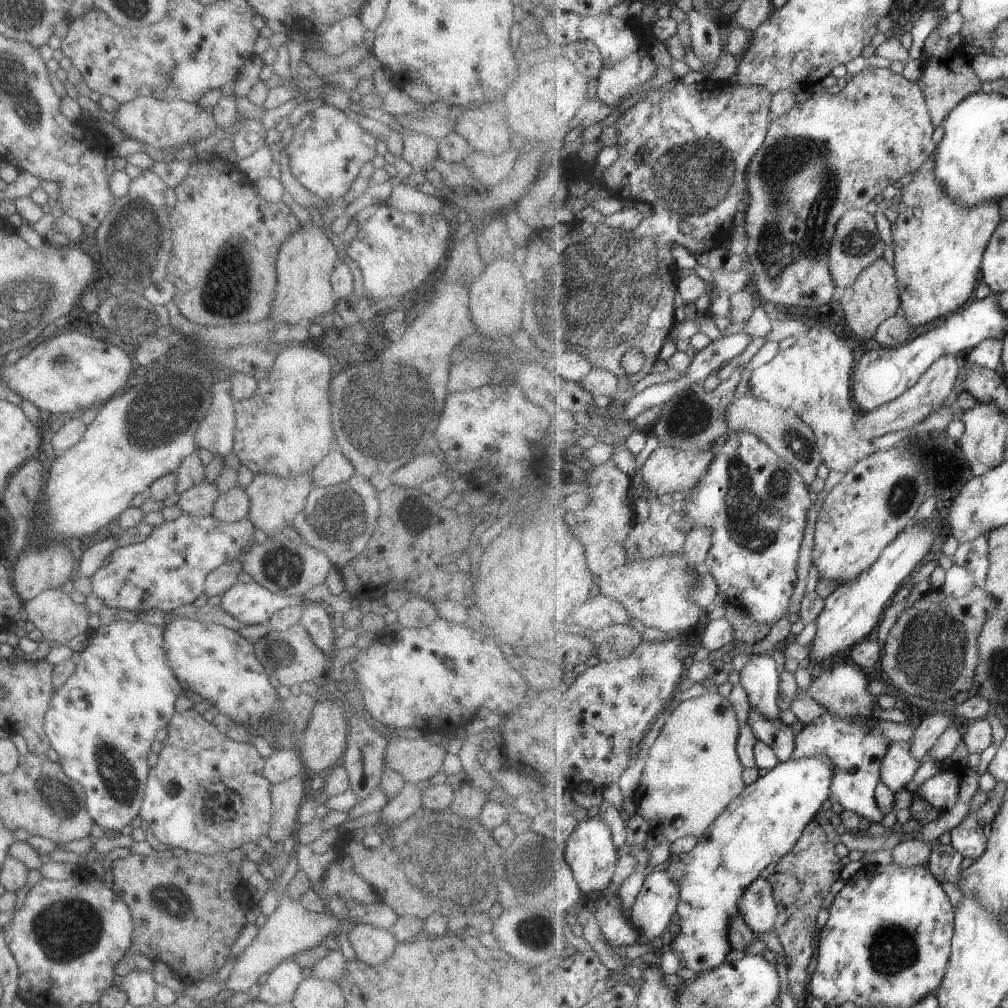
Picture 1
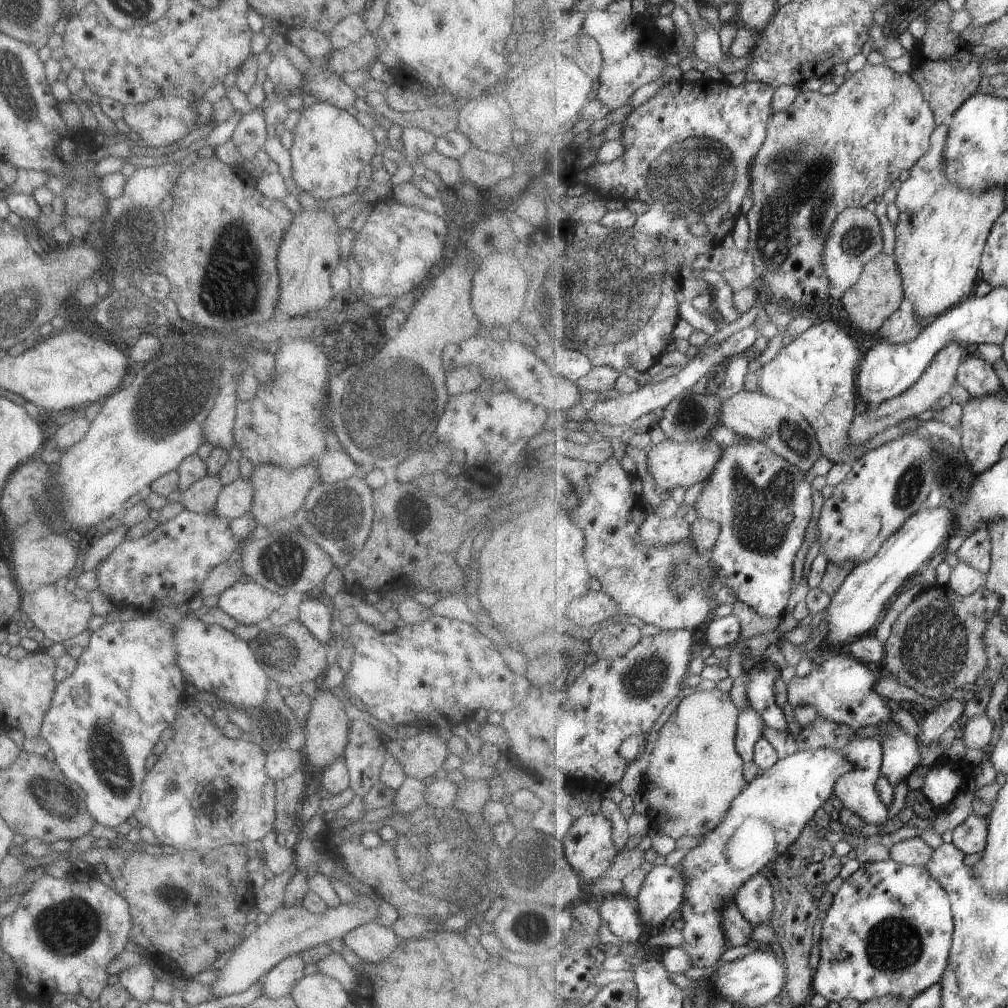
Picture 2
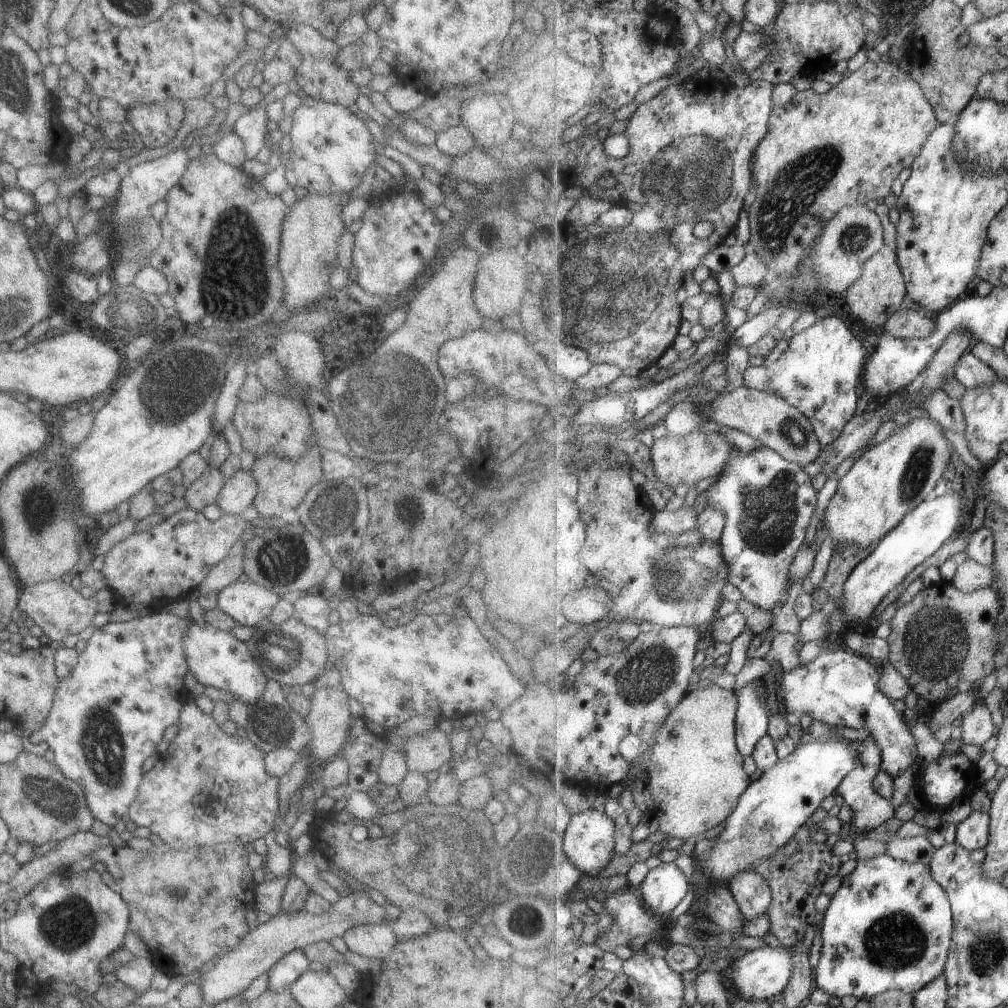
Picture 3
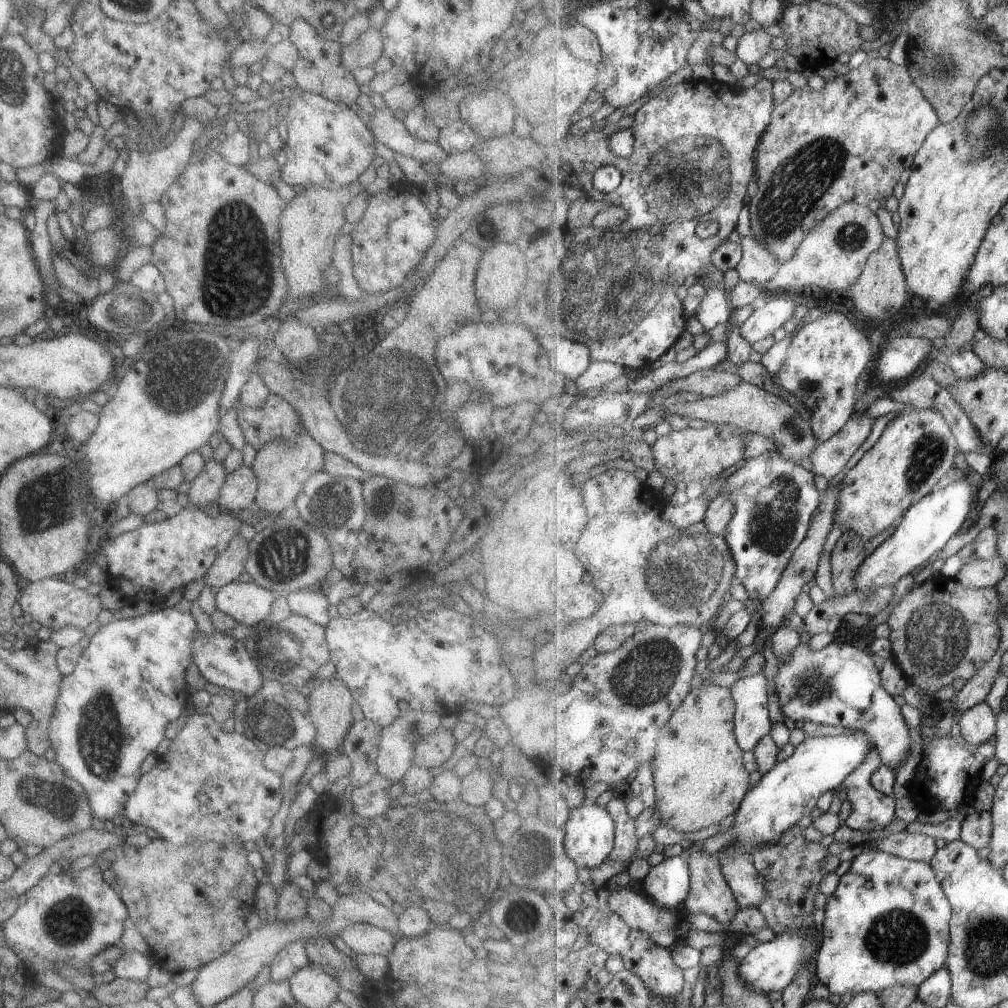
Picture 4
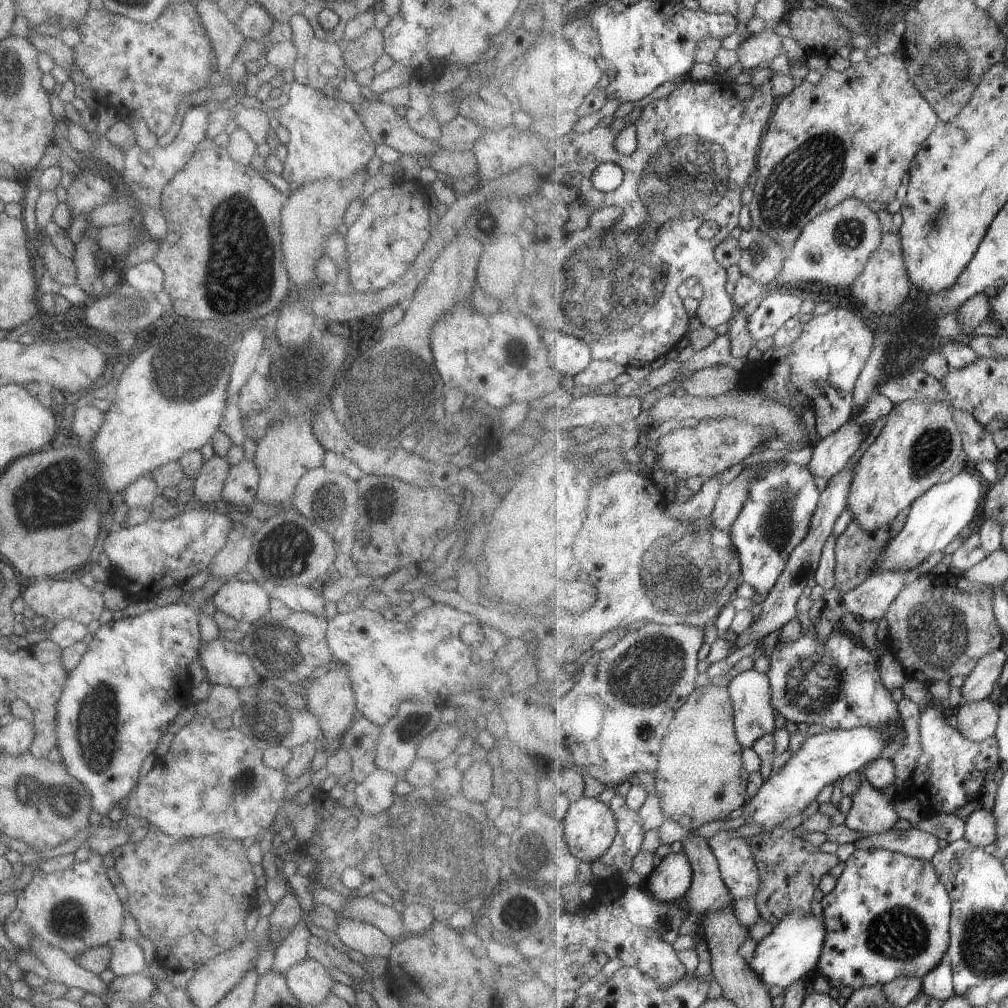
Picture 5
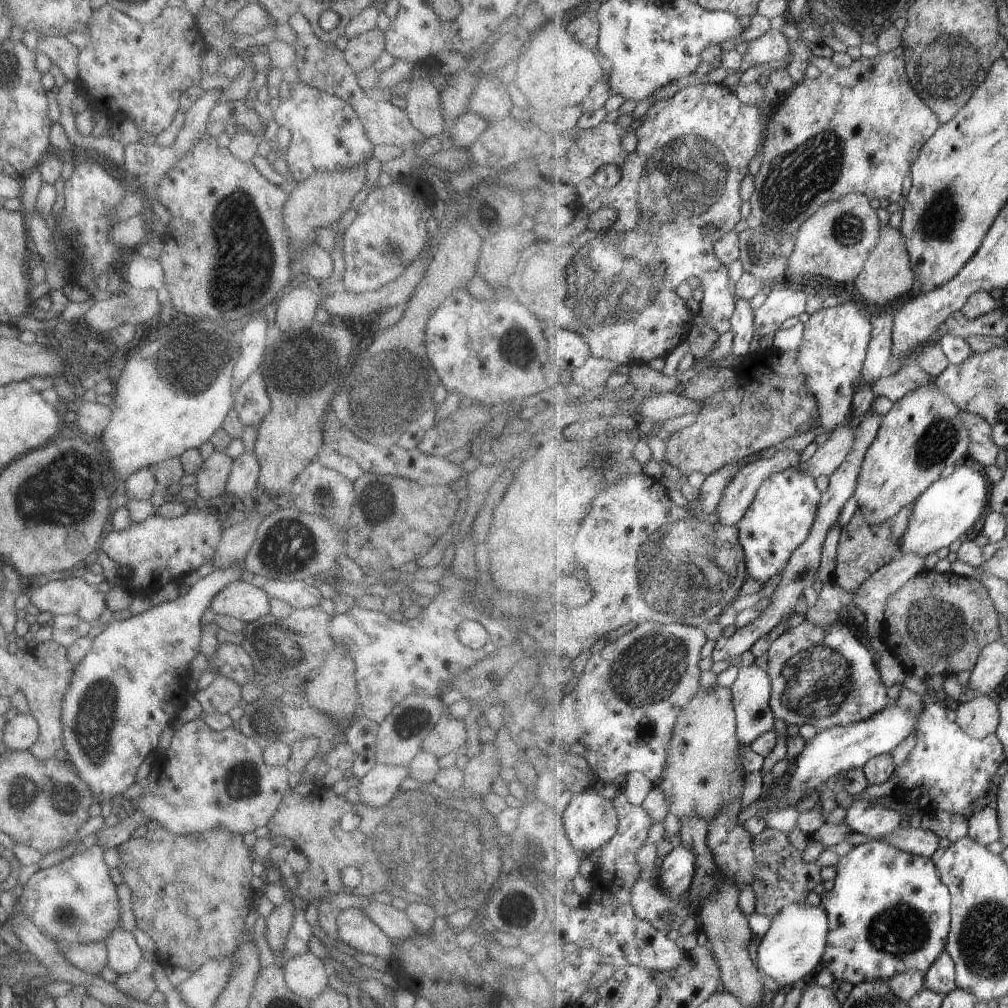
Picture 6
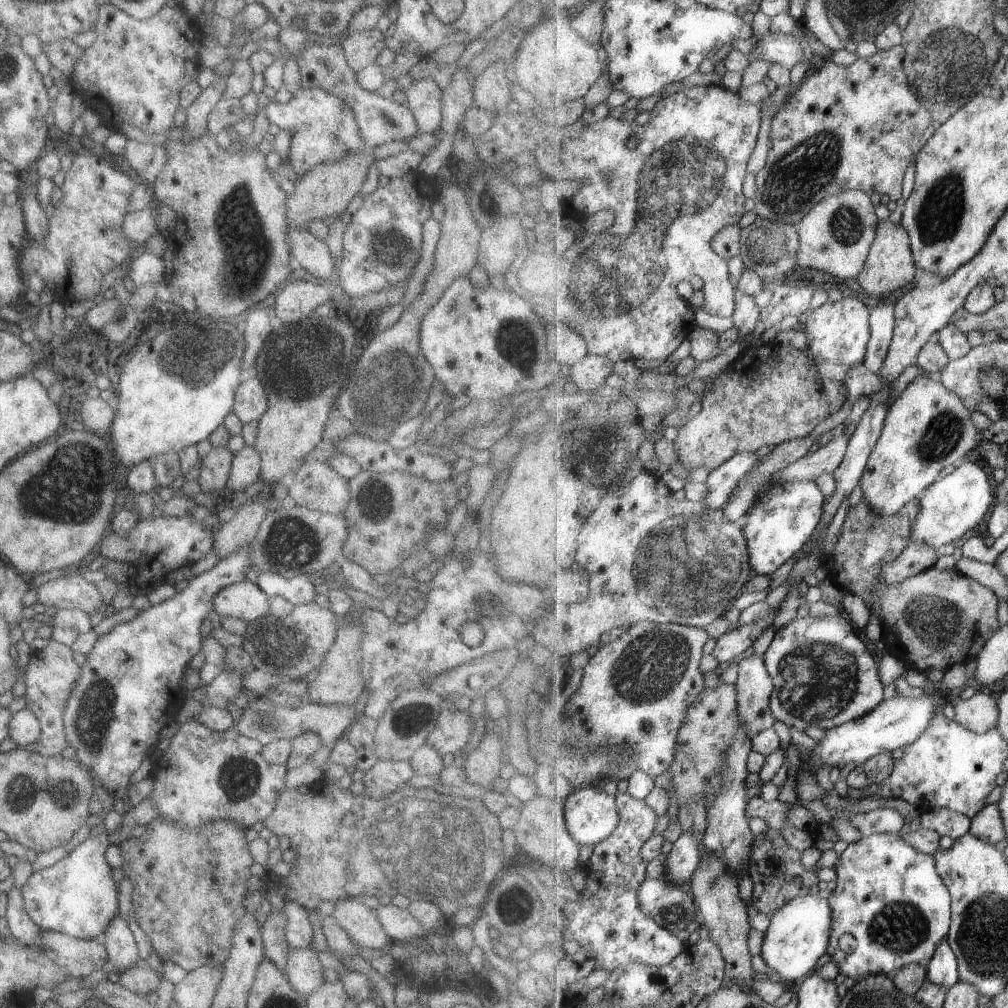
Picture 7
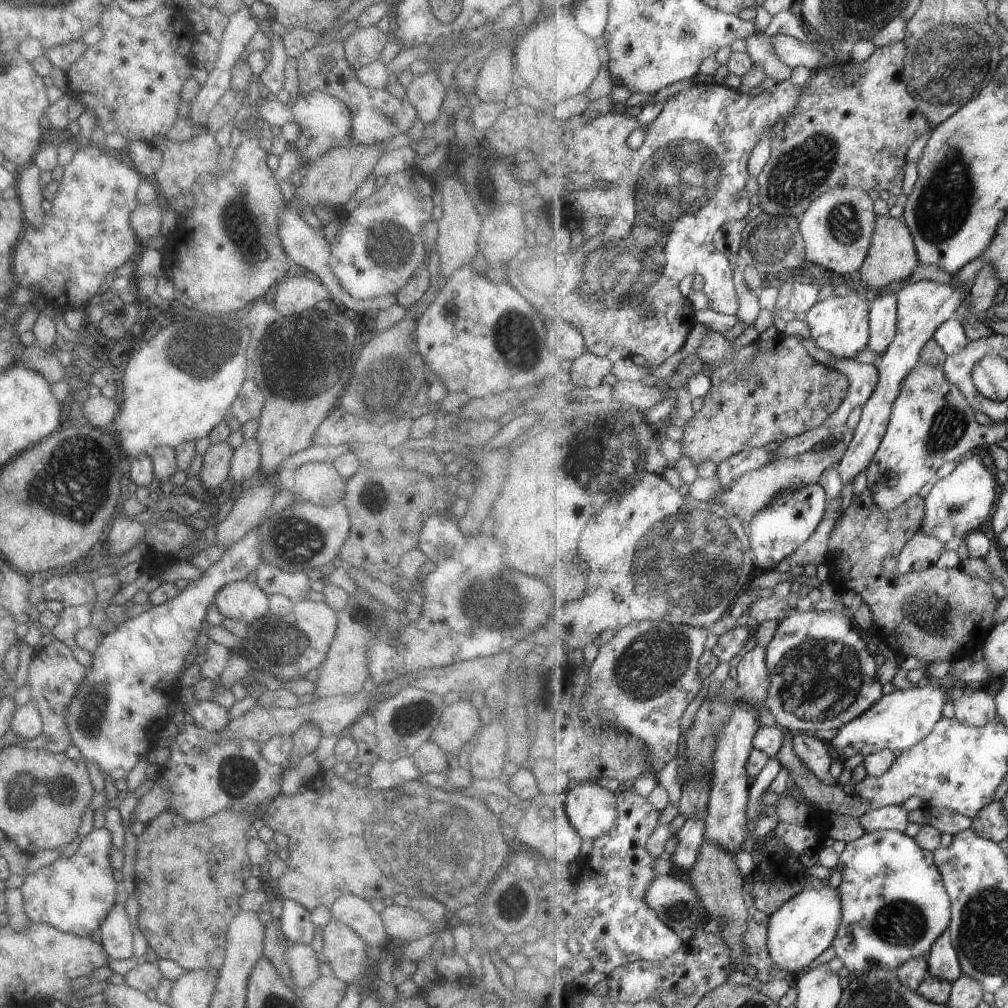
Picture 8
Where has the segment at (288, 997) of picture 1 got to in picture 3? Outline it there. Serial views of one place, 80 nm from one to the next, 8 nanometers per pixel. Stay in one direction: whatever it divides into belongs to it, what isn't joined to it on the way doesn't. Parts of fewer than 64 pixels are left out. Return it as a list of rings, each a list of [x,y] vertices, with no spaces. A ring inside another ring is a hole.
[[[293,949],[283,955],[269,970],[267,979],[267,989],[278,991],[289,987],[290,984],[307,969],[309,964],[302,949]]]

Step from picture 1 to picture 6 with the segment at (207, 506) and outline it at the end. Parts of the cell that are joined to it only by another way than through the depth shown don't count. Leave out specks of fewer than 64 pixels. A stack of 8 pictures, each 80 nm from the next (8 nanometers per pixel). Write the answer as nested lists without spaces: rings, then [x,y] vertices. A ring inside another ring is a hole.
[[[213,451],[206,460],[202,460],[199,470],[195,473],[194,488],[201,498],[219,497],[224,492],[232,460],[224,451]]]

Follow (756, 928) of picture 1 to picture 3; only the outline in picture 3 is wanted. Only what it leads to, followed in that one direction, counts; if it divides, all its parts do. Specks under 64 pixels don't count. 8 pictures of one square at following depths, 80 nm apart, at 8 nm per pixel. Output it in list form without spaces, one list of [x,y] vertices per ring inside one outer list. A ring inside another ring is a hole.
[[[755,870],[739,872],[728,886],[746,919],[765,915],[773,903],[771,886]]]

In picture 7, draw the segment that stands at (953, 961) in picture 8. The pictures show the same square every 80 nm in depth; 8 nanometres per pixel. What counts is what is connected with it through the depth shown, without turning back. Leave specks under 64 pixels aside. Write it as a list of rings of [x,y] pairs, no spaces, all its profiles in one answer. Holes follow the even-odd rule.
[[[947,939],[939,944],[926,969],[933,984],[950,989],[960,982],[959,961]]]

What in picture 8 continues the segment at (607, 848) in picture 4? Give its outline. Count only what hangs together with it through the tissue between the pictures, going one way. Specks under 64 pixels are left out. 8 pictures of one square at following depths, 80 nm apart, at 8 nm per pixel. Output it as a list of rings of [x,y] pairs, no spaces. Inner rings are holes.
[[[581,781],[566,786],[565,815],[586,846],[616,826],[618,796],[609,792],[603,782]]]

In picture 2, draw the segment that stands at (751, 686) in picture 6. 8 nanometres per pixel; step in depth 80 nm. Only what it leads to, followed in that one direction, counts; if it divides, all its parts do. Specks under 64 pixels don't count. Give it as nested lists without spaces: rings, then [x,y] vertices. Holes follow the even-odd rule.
[[[747,702],[747,706],[740,710],[736,748],[744,762],[754,762],[754,751],[757,742],[763,737],[765,720],[759,710]]]

